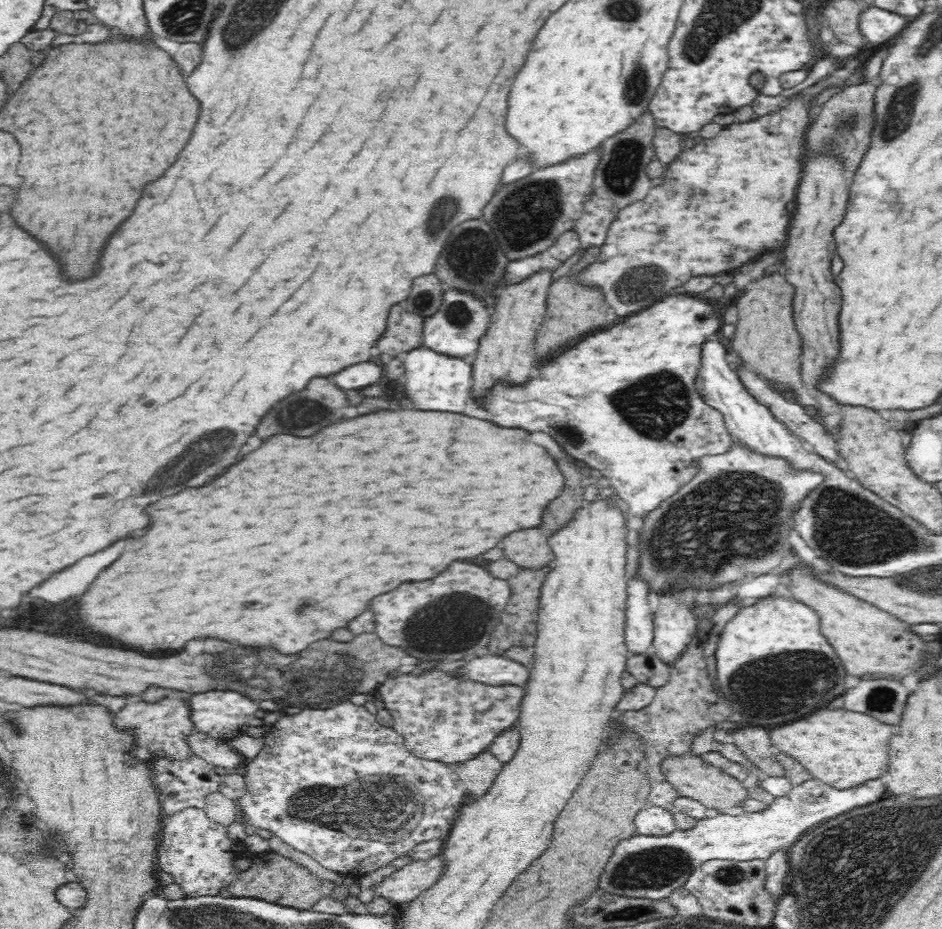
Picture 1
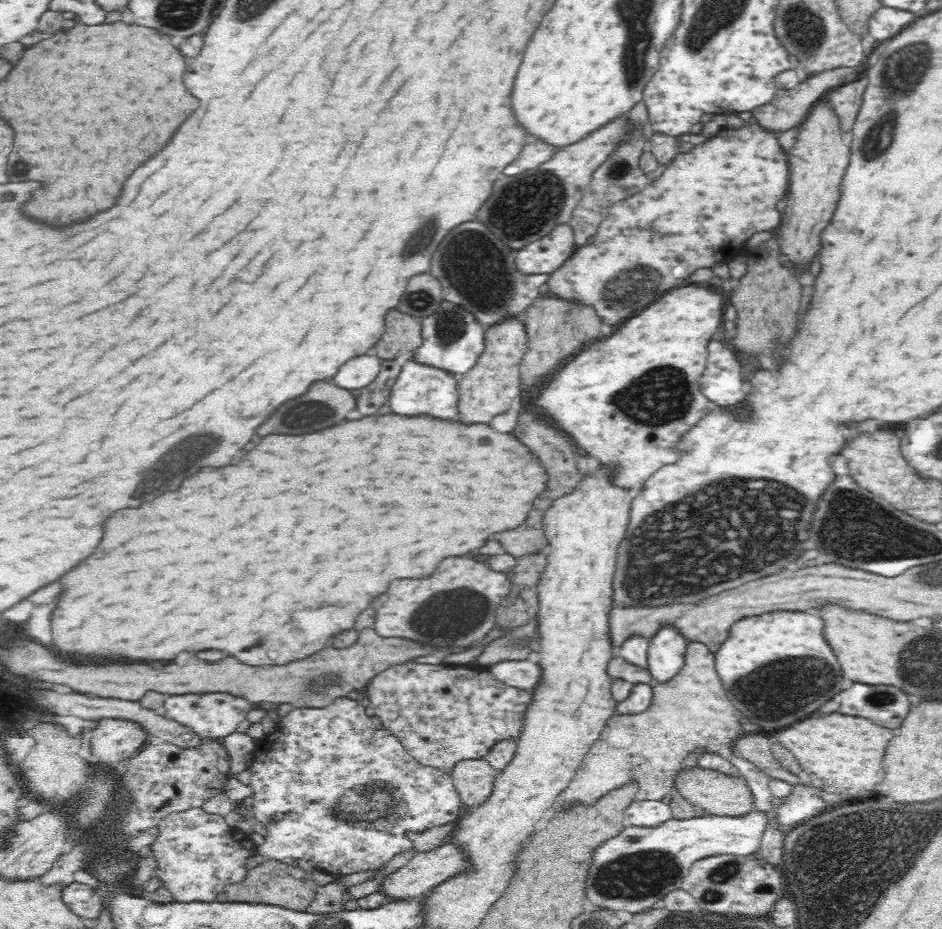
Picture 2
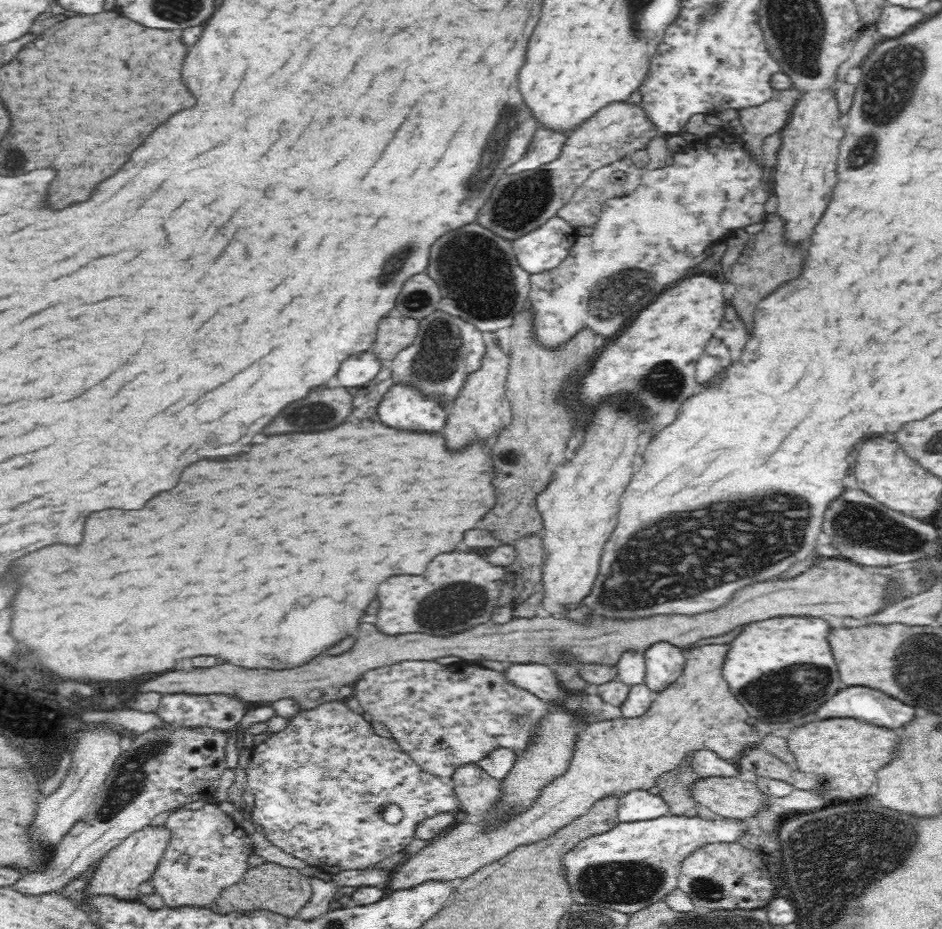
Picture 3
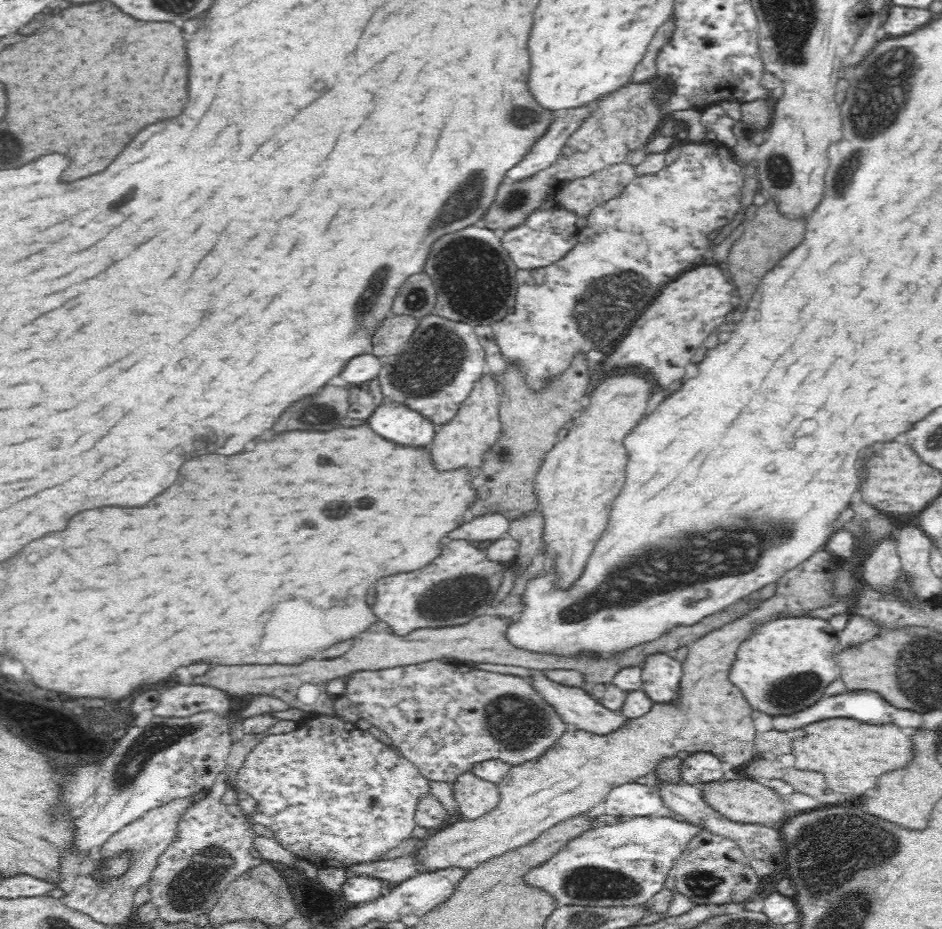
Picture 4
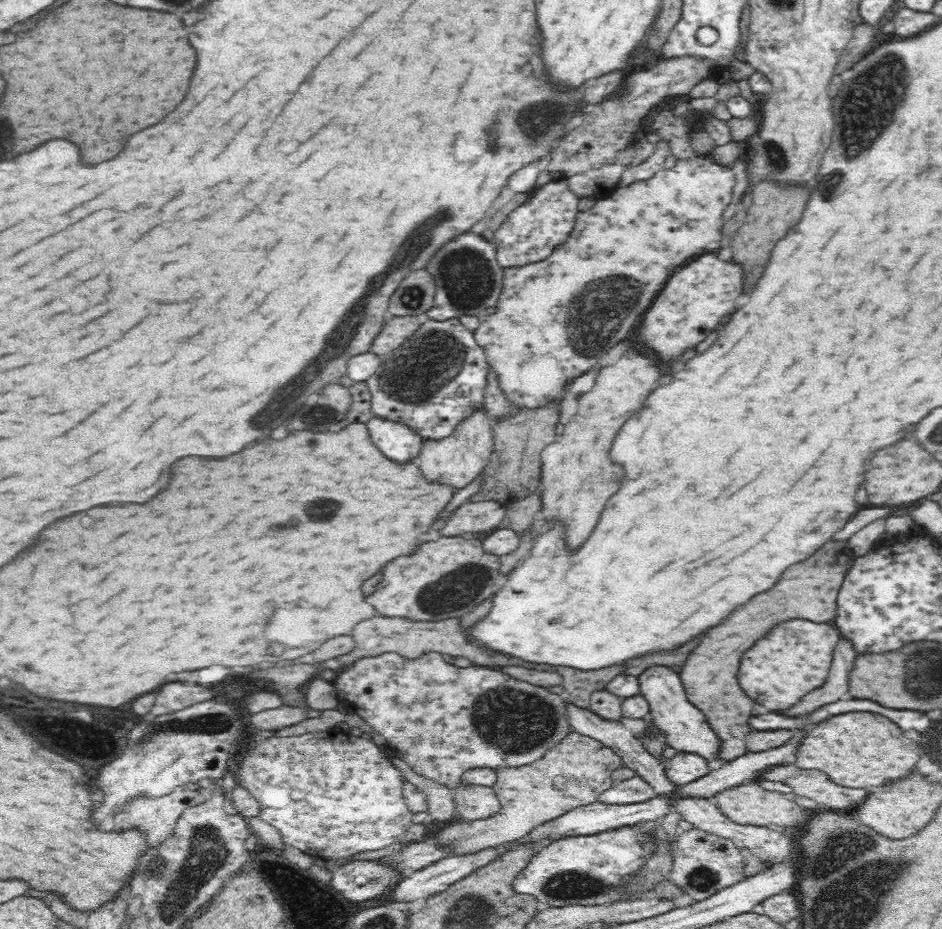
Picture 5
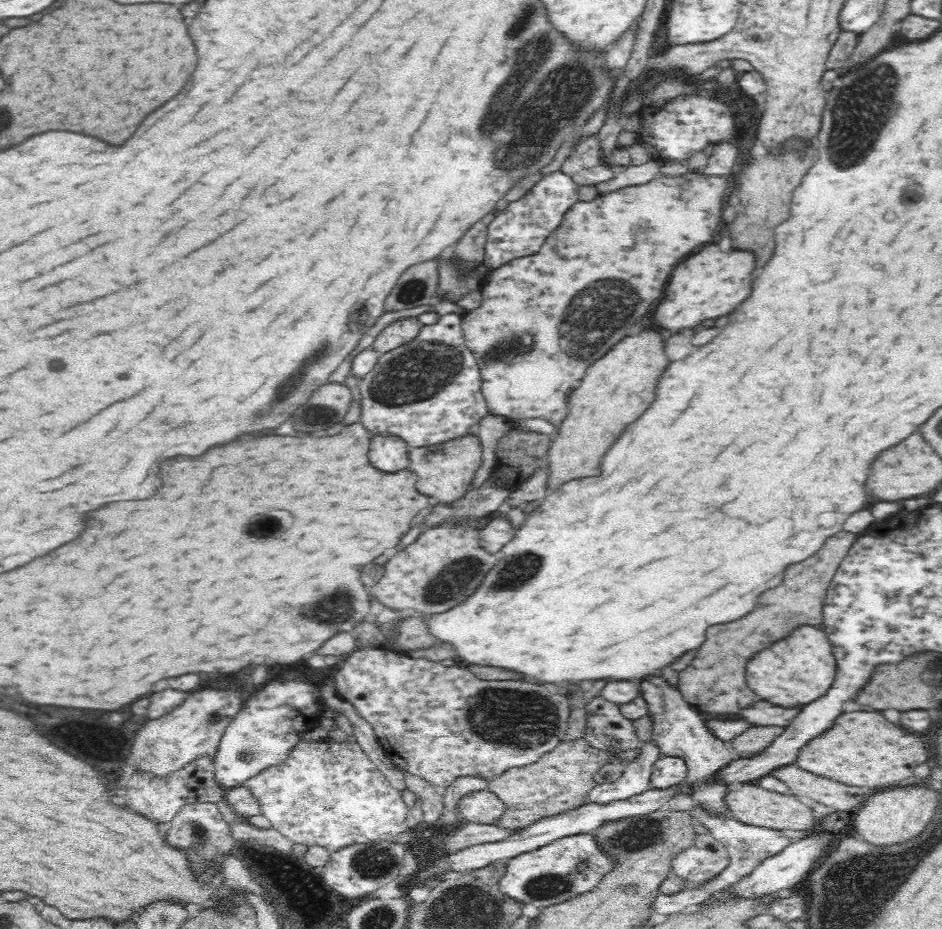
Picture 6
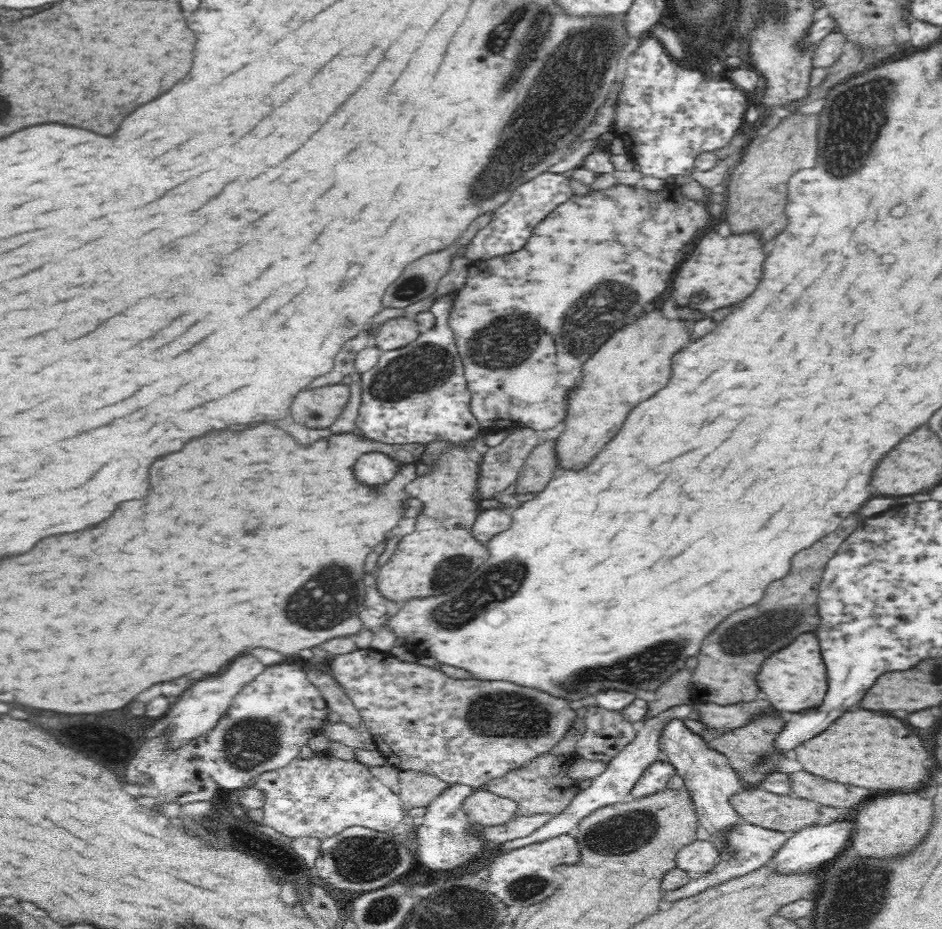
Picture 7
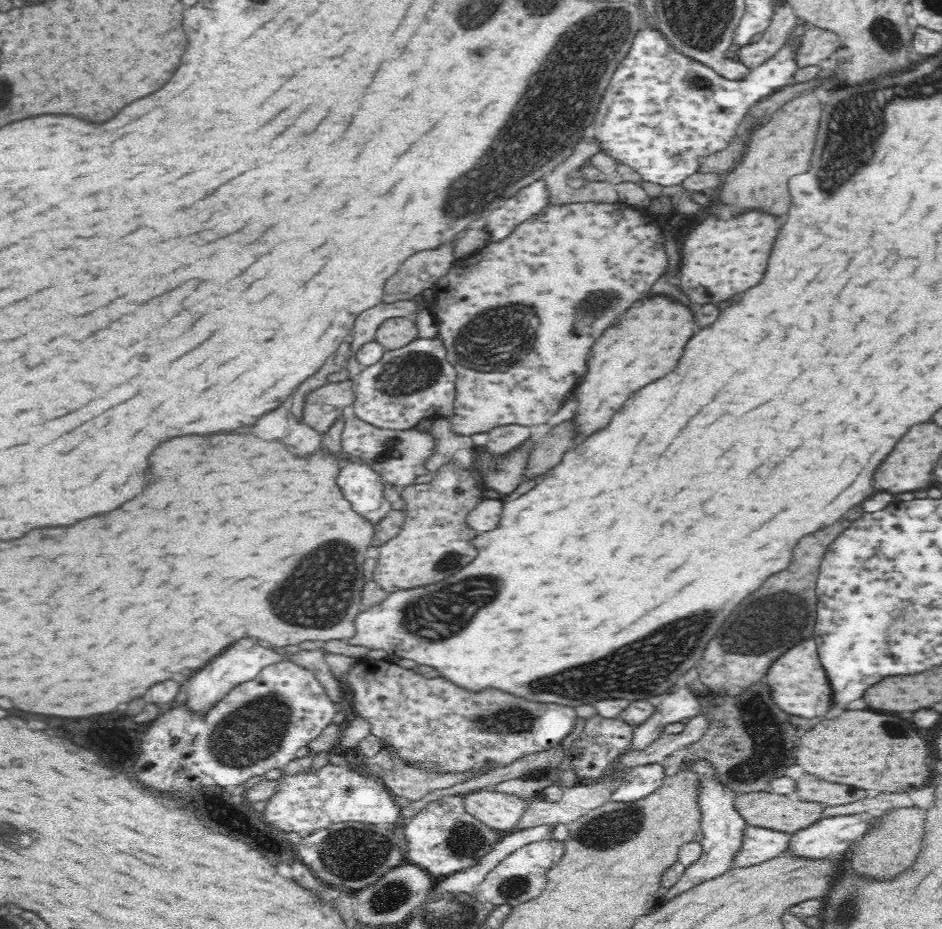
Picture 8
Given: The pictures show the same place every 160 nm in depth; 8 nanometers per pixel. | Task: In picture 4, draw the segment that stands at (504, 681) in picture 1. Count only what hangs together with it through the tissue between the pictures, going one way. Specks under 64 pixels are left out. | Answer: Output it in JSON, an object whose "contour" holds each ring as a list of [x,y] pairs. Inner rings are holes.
{"contour":[[[541,671],[536,676],[532,676],[530,683],[558,711],[562,720],[573,728],[597,734],[598,736],[608,736],[612,732],[618,732],[622,726],[626,726],[626,722],[629,720],[620,711],[612,712],[602,707],[595,700],[592,700],[590,694],[586,692],[586,688],[564,686],[554,682],[552,678],[544,676],[541,674]]]}

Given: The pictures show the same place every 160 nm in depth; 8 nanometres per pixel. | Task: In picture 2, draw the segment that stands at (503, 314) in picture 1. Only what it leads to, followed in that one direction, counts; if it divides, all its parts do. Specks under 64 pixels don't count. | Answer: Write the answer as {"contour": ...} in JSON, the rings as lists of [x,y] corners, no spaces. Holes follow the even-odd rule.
{"contour":[[[515,317],[504,320],[503,323],[485,329],[485,348],[478,362],[467,372],[459,375],[455,391],[458,395],[457,414],[460,424],[490,424],[494,416],[506,414],[514,400],[518,398],[518,362],[527,347],[527,336],[522,321]]]}

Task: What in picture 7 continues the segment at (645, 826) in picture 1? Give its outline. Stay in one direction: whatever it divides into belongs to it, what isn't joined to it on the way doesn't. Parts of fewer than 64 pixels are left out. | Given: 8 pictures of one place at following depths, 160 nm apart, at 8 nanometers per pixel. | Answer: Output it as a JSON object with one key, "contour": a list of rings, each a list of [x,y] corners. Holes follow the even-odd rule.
{"contour":[[[677,704],[659,712],[653,717],[646,717],[640,722],[637,728],[636,736],[608,763],[608,766],[598,776],[595,776],[590,782],[590,786],[579,790],[573,796],[570,804],[561,812],[558,813],[549,820],[546,824],[539,826],[536,830],[533,830],[528,836],[510,839],[502,844],[496,846],[492,858],[486,858],[484,860],[484,874],[486,873],[486,866],[492,864],[494,858],[498,858],[503,854],[508,854],[512,850],[534,844],[536,842],[544,842],[544,840],[550,840],[550,838],[556,838],[562,834],[568,834],[572,828],[574,828],[582,817],[594,812],[597,808],[604,805],[611,805],[617,802],[630,800],[632,796],[629,794],[630,789],[633,787],[635,780],[642,774],[642,771],[646,769],[653,762],[658,761],[660,748],[660,736],[662,736],[662,730],[664,730],[667,724],[670,724],[672,720],[684,720],[688,719],[688,716],[692,714],[692,704]]]}

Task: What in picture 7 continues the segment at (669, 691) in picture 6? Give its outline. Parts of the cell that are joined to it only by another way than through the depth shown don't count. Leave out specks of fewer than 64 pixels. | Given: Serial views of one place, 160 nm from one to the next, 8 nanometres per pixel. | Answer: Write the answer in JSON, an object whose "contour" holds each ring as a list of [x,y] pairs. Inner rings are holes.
{"contour":[[[672,720],[662,730],[660,748],[664,752],[663,758],[668,760],[675,772],[682,777],[685,787],[692,797],[699,824],[710,834],[708,840],[716,847],[719,856],[728,855],[732,852],[728,845],[728,832],[744,822],[731,805],[732,796],[745,789],[737,773],[730,769],[728,759],[724,755],[710,750],[707,742],[696,733],[690,732],[681,720]]]}

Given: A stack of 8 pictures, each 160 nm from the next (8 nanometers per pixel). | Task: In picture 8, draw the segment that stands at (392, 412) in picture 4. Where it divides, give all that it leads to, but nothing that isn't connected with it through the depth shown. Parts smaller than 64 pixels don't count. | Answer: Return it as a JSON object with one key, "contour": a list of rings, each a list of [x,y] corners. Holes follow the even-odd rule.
{"contour":[[[348,464],[336,476],[336,486],[344,500],[348,500],[350,508],[372,526],[376,526],[392,509],[391,502],[386,500],[383,484],[377,472],[370,472],[362,464]]]}

